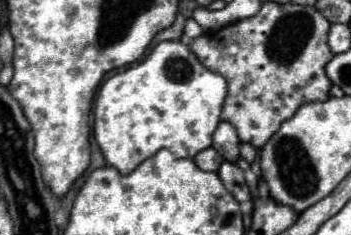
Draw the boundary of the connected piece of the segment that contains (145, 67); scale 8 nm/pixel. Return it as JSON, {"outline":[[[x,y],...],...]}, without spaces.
{"outline":[[[166,40],[154,46],[154,50],[138,64],[110,76],[98,92],[94,104],[94,138],[106,158],[106,162],[118,168],[122,174],[130,174],[146,158],[158,150],[168,148],[178,158],[194,158],[200,150],[212,144],[212,134],[220,124],[220,112],[228,92],[226,80],[208,70],[180,40]]]}

